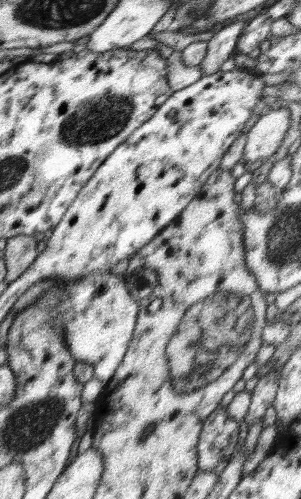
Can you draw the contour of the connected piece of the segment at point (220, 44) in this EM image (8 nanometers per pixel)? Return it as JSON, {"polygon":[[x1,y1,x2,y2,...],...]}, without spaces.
{"polygon":[[236,21,222,27,207,41,207,52,200,65,204,76,221,72,220,66,235,54,238,38,244,29,244,22]]}

